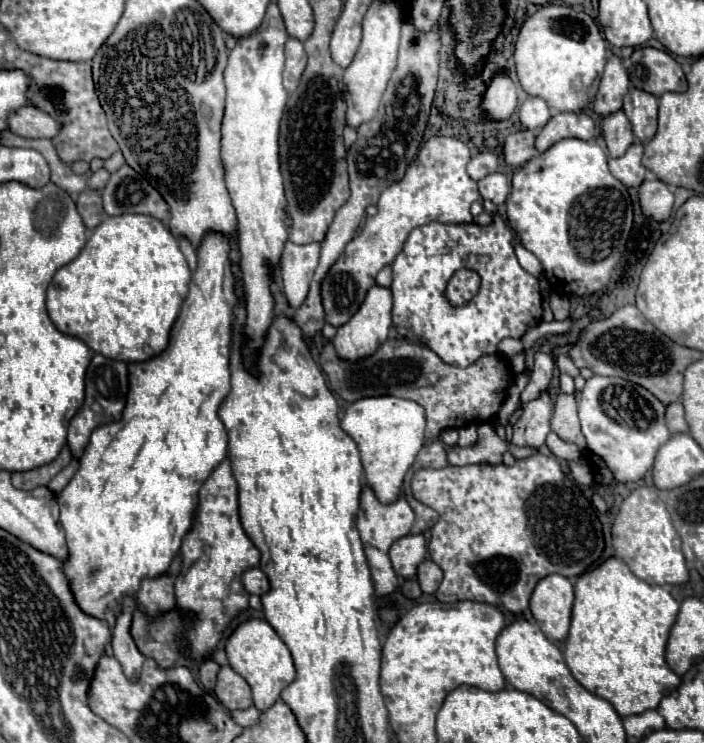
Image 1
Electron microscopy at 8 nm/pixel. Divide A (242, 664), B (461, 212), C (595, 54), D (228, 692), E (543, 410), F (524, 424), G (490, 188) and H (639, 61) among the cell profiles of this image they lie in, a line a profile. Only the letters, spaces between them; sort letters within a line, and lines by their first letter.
A
B
C
D
E F
G
H

